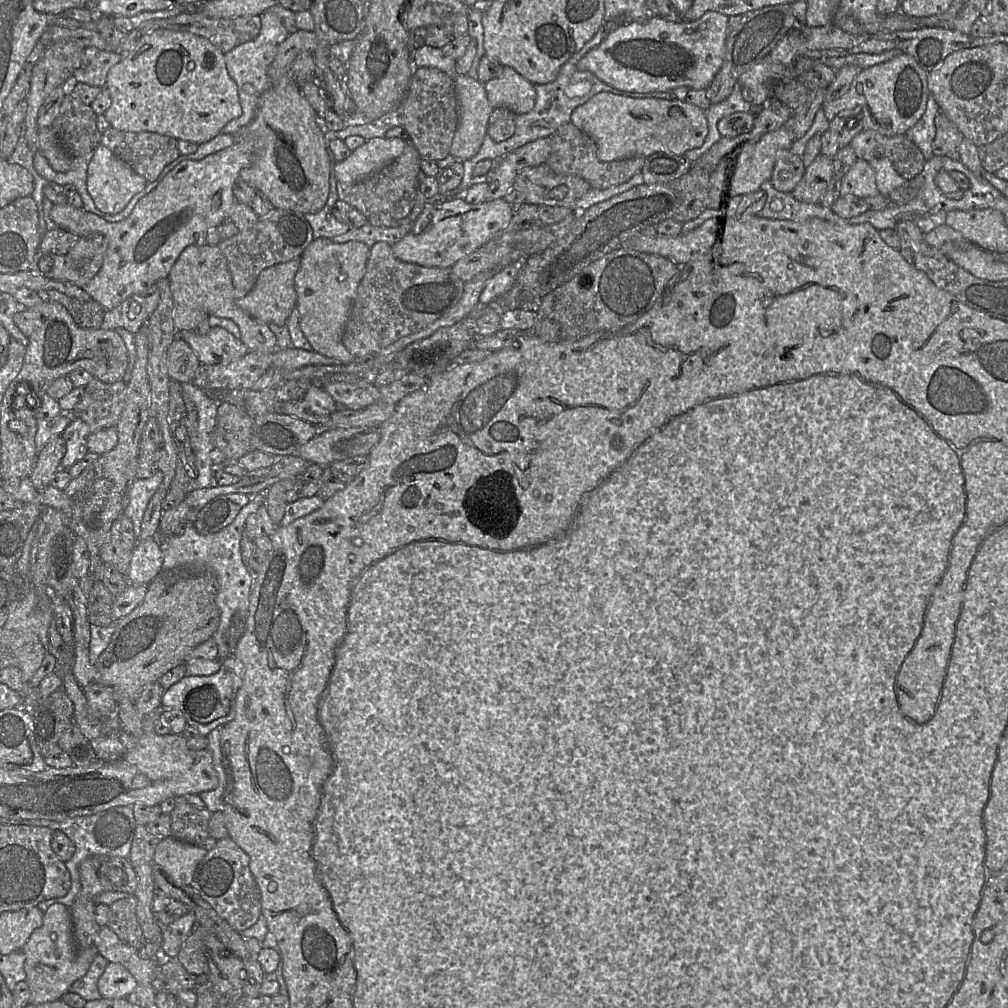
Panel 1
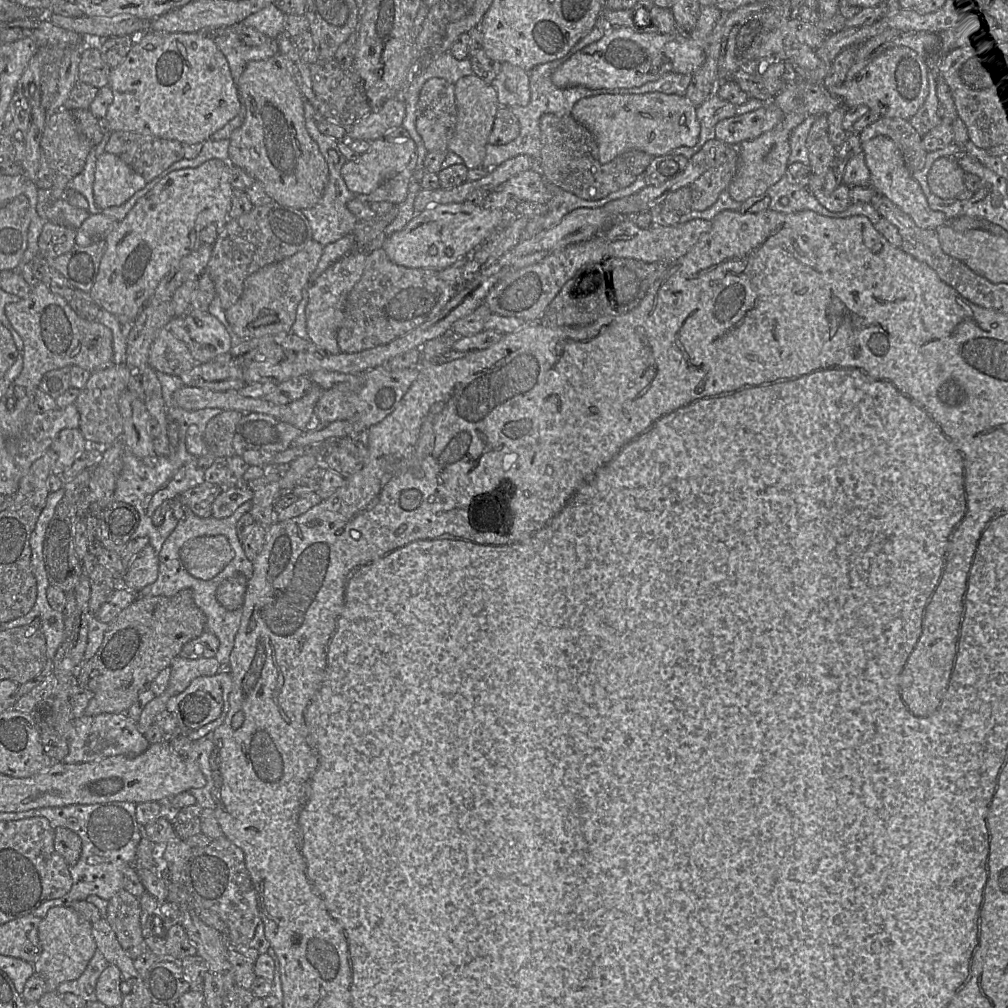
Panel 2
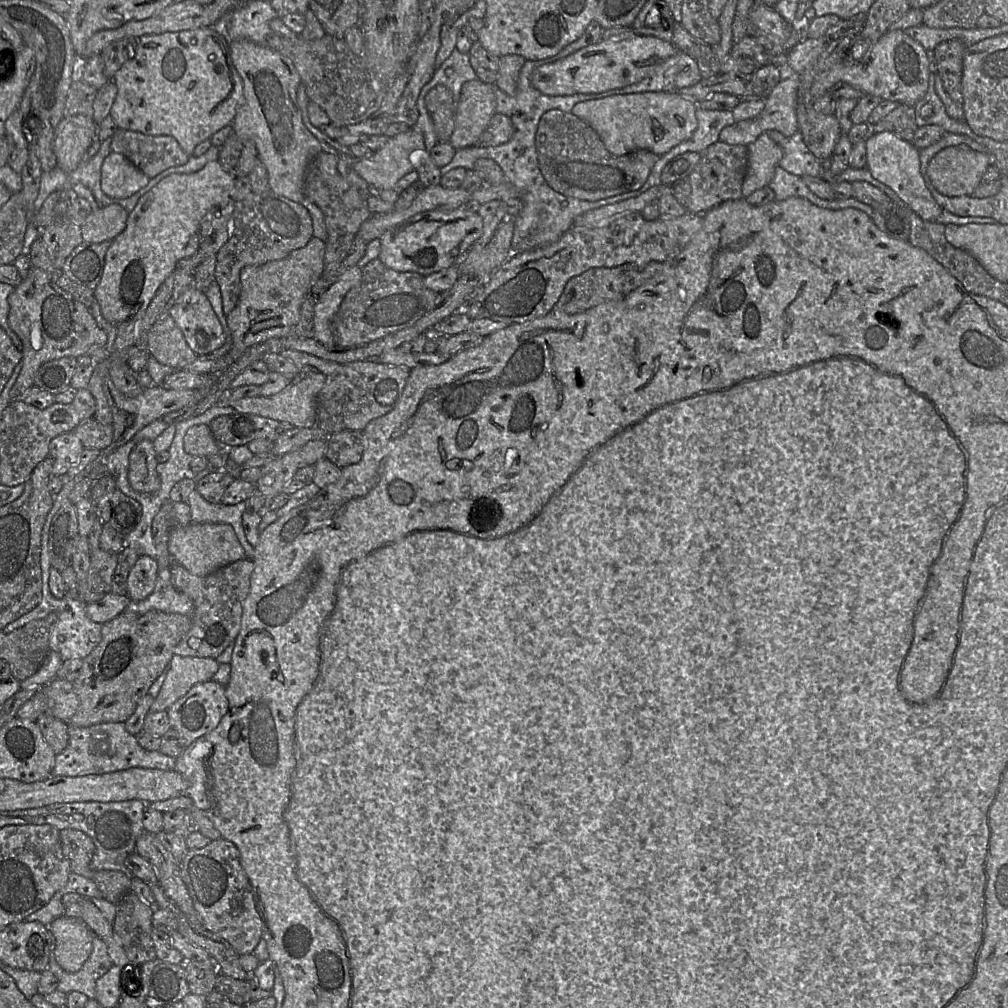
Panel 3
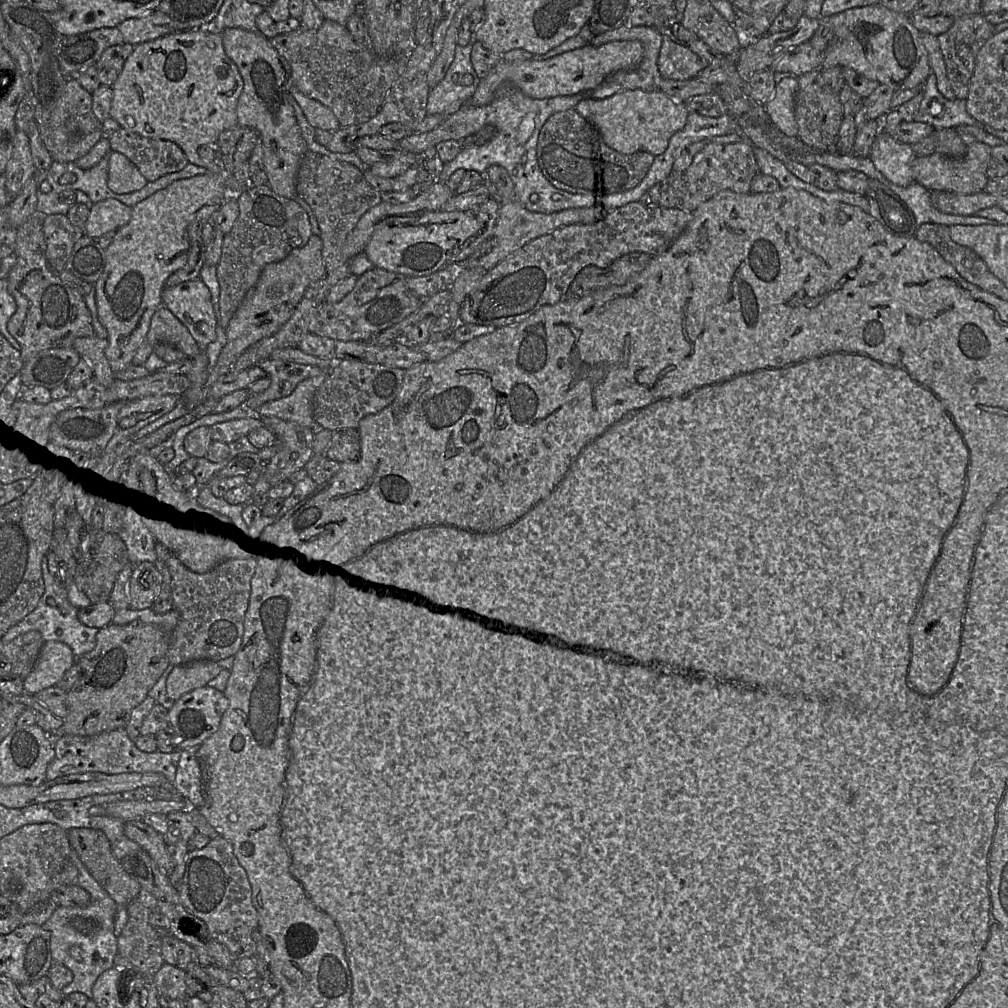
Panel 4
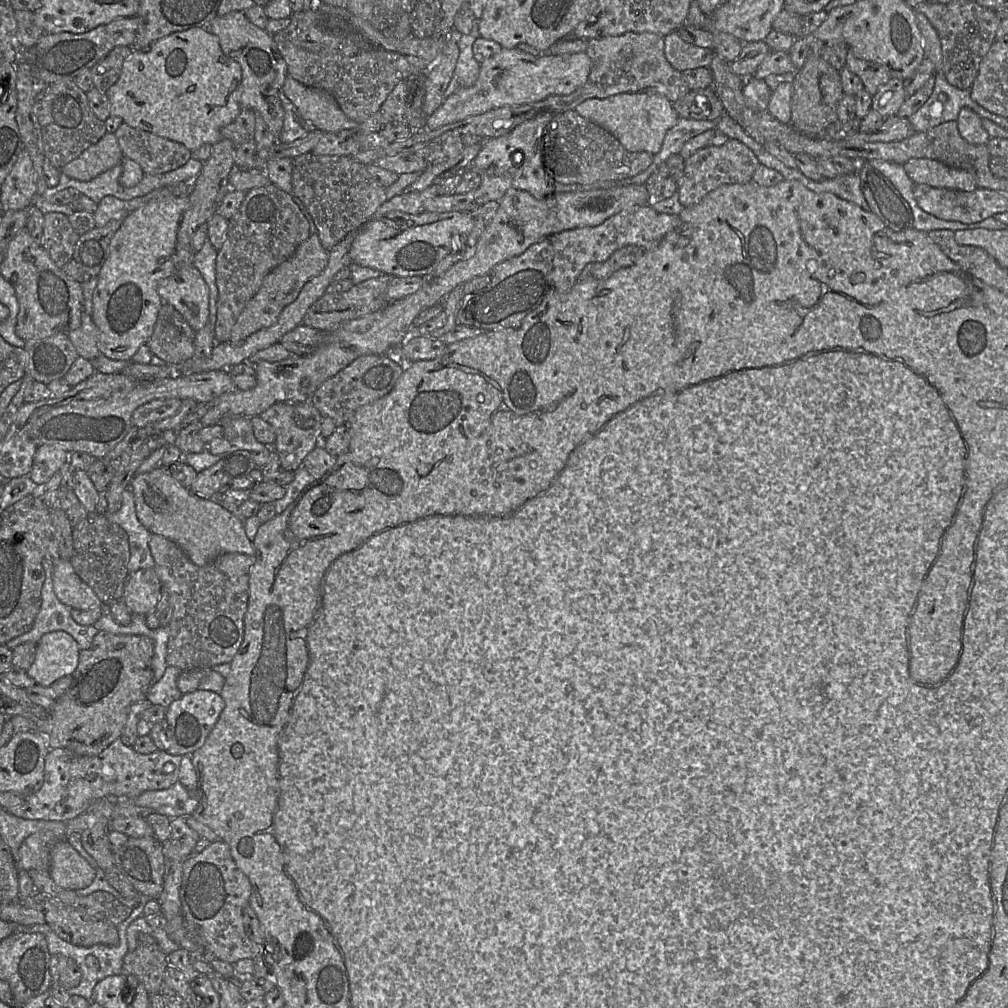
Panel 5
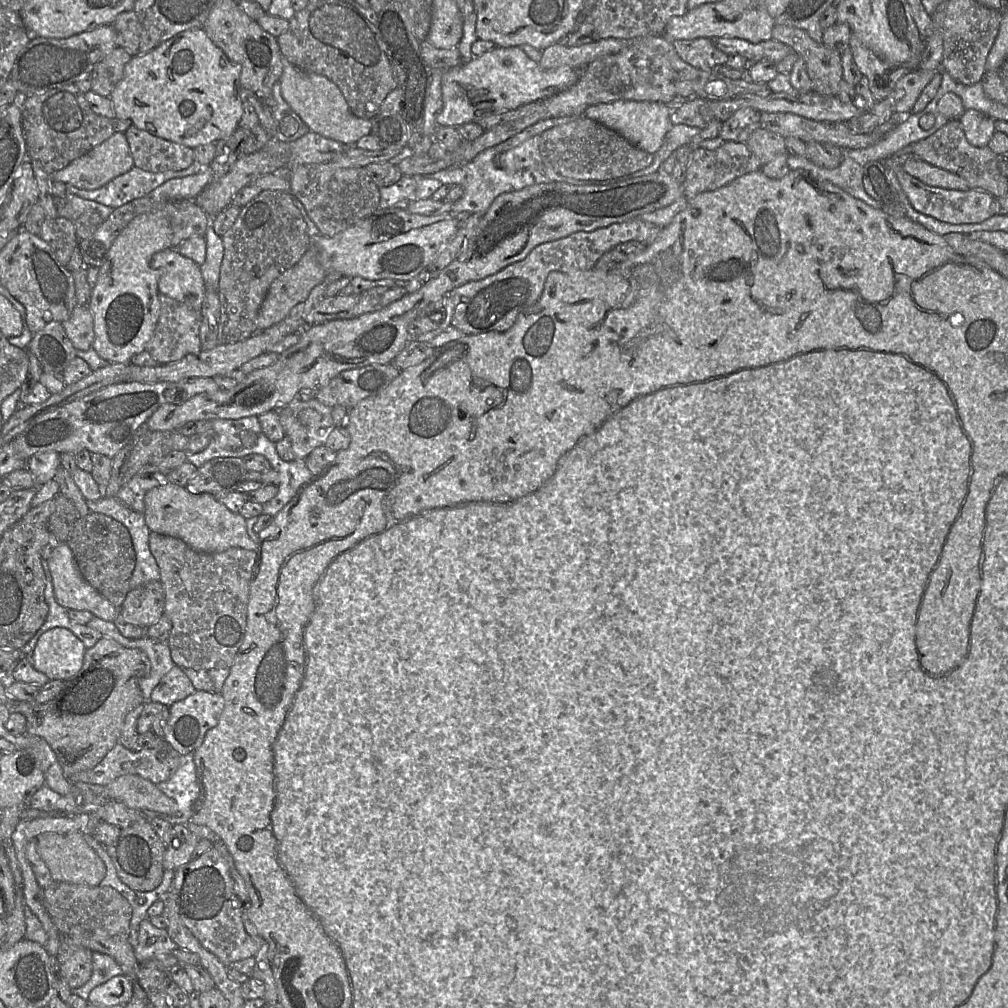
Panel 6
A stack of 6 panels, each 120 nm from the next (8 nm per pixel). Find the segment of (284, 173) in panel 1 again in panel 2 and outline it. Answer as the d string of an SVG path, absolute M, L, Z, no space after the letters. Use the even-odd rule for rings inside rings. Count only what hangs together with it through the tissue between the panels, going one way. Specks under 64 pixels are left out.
M282 54L267 60L251 61L237 82L240 104L245 105L245 119L230 137L228 163L240 167L263 184L272 201L299 210L314 207L322 198L329 180L329 169L319 149L306 129L304 96L298 88L288 62Z

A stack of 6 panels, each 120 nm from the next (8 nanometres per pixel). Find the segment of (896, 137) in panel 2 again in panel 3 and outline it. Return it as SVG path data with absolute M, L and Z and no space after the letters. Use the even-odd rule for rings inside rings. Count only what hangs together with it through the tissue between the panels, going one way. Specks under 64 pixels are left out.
M900 104L880 121L871 125L870 132L892 132L899 138L912 143L917 128L915 107Z

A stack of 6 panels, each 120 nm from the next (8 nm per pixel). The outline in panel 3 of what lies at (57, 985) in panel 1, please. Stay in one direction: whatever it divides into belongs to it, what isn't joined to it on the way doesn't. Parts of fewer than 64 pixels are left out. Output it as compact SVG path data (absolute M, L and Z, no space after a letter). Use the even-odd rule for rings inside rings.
M61 916L48 926L55 939L54 955L58 965L76 973L92 952L94 933L80 918Z

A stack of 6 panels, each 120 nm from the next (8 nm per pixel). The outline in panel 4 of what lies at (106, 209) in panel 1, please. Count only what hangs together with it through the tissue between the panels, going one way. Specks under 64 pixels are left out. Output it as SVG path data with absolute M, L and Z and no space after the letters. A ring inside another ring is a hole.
M111 152L108 167L107 186L116 194L126 194L142 189L147 179L123 154Z

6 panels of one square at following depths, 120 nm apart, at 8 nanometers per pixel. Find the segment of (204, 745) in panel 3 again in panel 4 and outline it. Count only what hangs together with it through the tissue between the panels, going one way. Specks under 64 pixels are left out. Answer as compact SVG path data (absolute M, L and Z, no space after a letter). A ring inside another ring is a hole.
M190 747L181 751L174 789L187 801L189 807L199 808L204 804L201 792L201 770L196 758L198 747Z

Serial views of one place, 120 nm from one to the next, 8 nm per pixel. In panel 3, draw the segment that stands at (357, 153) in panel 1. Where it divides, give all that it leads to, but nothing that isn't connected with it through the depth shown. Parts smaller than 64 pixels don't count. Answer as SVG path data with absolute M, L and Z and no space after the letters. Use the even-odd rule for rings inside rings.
M411 128L389 138L383 147L368 157L358 159L353 167L370 186L391 190L403 176L415 169L414 161L425 151L423 134Z

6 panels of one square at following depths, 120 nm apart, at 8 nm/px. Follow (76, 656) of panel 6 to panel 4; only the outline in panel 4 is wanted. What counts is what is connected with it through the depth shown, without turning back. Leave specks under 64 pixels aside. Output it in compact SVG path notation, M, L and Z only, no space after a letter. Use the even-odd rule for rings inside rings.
M45 641L33 670L23 680L24 691L35 695L56 686L76 660L71 648L65 643Z

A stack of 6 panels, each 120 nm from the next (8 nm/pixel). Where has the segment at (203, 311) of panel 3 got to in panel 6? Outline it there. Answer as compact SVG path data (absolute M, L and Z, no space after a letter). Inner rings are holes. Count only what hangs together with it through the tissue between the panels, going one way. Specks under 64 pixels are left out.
M170 247L155 253L150 266L161 270L158 280L160 293L201 313L206 286L200 265Z

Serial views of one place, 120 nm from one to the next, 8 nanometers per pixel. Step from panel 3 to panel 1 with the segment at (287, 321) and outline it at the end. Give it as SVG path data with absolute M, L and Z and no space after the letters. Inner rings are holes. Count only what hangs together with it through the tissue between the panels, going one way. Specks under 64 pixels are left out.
M297 257L288 262L278 263L264 269L258 276L253 289L242 299L236 300L237 306L254 319L267 325L270 323L279 326L285 325L296 307L295 275L299 267L300 257Z

